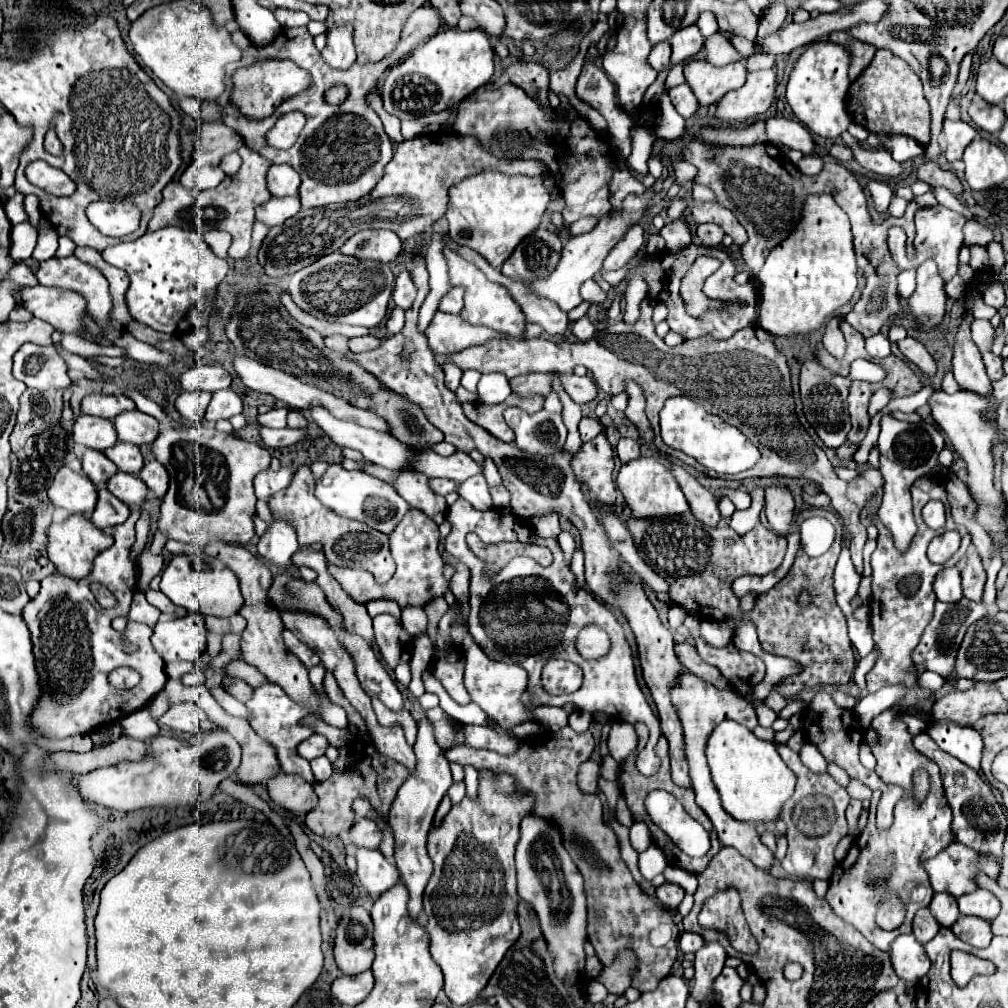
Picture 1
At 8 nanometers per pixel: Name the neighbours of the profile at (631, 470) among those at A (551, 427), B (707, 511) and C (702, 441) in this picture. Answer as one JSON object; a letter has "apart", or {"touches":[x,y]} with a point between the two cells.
{"A":"apart","B":{"touches":[679,487]},"C":"apart"}

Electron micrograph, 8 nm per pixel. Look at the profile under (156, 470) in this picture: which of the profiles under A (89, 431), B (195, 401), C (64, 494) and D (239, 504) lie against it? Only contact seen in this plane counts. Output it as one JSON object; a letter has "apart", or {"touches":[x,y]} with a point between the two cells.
{"A":"apart","B":"apart","C":"apart","D":{"touches":[168,476]}}

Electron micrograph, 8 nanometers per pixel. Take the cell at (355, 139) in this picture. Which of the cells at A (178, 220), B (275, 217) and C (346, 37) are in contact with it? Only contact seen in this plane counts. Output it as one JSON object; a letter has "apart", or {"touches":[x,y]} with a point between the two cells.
{"A":{"touches":[259,153]},"B":{"touches":[299,201]},"C":{"touches":[332,67]}}

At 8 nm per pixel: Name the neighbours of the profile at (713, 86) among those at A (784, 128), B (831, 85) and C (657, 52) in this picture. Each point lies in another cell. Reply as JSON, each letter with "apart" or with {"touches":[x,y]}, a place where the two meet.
{"A":"apart","B":"apart","C":"apart"}

